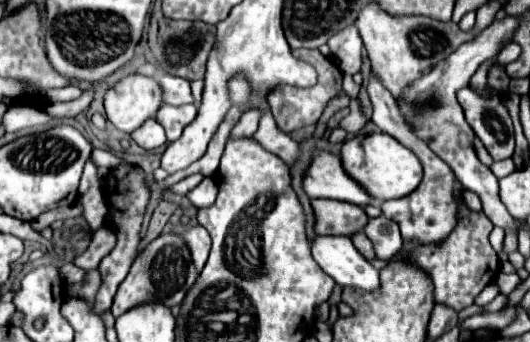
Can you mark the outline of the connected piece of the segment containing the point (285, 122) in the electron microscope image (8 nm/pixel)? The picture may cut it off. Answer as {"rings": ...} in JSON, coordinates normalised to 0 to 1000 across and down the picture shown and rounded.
{"rings":[[[562,140],[562,146],[551,146],[551,158],[562,170],[562,175],[581,175],[596,211],[600,211],[600,240],[585,257],[558,257],[558,251],[543,251],[543,246],[532,246],[532,251],[521,251],[509,275],[506,275],[506,298],[509,298],[509,316],[513,316],[513,333],[517,333],[517,351],[525,363],[525,374],[532,386],[551,386],[551,380],[562,380],[562,374],[574,374],[581,363],[596,363],[615,298],[634,281],[642,263],[645,263],[645,211],[638,205],[638,193],[615,170],[608,152],[600,146],[581,146],[581,140]]]}

